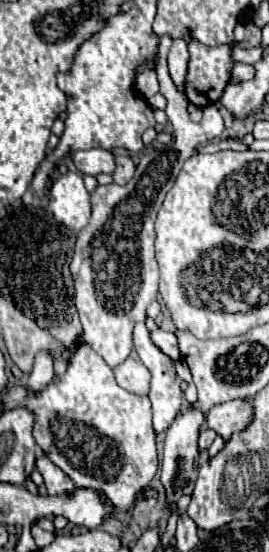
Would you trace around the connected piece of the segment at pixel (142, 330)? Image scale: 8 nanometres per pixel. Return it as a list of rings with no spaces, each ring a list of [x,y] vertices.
[[[138,322],[134,326],[134,348],[140,362],[152,374],[148,398],[154,410],[154,430],[156,434],[160,434],[172,424],[172,420],[180,412],[182,402],[180,378],[174,370],[174,362],[152,344],[150,332],[144,326],[144,322]]]

